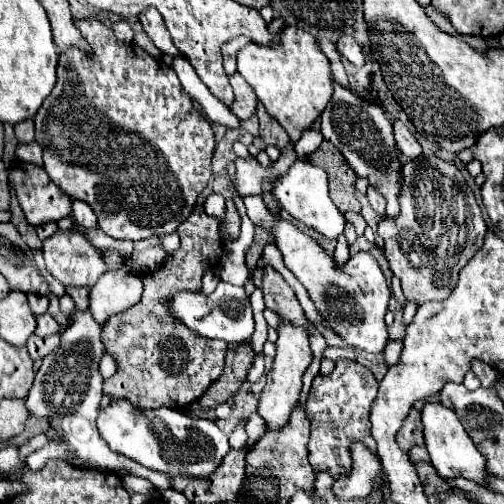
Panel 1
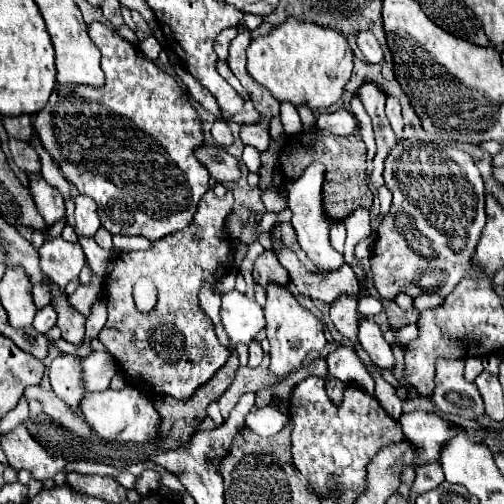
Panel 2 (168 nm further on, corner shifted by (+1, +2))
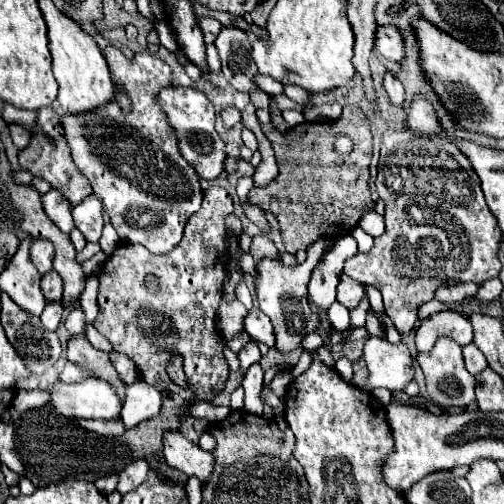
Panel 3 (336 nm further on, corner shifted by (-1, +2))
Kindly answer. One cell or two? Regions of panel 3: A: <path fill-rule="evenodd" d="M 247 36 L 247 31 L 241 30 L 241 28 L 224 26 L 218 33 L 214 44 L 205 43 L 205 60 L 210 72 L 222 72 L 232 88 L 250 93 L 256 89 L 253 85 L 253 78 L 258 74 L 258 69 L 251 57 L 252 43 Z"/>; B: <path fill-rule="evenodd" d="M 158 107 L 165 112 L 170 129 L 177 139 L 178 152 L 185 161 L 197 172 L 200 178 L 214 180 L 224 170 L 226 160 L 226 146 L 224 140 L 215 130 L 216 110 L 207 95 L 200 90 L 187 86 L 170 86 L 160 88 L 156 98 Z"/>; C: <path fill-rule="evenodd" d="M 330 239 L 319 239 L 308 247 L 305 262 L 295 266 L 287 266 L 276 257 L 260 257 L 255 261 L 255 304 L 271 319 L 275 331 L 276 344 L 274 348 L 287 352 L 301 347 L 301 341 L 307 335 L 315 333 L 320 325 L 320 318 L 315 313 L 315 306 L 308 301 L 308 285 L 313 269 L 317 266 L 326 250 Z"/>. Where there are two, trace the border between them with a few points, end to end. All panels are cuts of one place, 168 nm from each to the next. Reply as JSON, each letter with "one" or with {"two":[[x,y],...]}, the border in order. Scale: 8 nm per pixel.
{"A":{"two":[[214,44],[219,58],[222,71]]},"B":"one","C":"one"}

